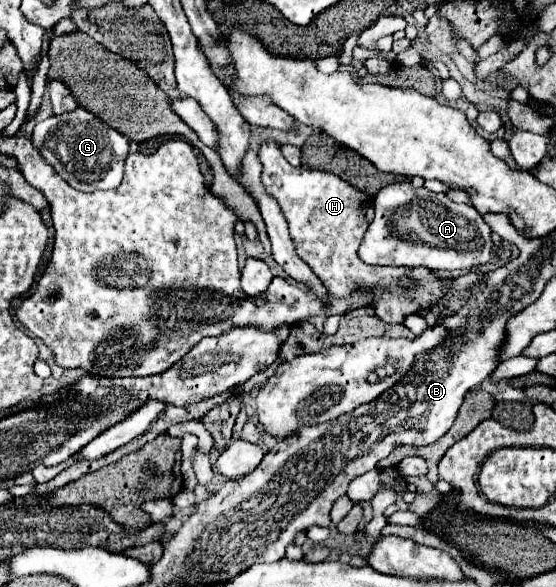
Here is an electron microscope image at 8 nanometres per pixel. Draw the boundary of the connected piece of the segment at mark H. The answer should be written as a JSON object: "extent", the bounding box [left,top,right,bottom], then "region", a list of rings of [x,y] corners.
{"extent":[257,140,447,324],"region":[[[263,140],[257,156],[263,164],[263,186],[267,186],[267,192],[277,200],[287,218],[295,252],[335,298],[347,296],[353,288],[371,288],[377,296],[377,316],[383,322],[399,324],[405,314],[419,312],[423,306],[435,304],[443,296],[443,280],[447,278],[433,276],[427,268],[369,266],[357,256],[363,234],[373,220],[371,196],[355,190],[335,174],[291,166],[275,140]]]}

